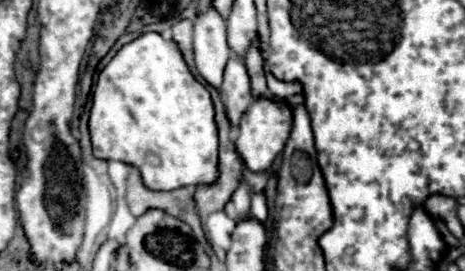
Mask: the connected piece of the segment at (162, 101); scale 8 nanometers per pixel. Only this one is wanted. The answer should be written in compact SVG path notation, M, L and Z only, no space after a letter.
M149 31L127 43L99 73L89 113L93 155L115 159L139 169L145 187L171 191L179 187L213 185L219 179L219 135L211 93L189 71L179 45L161 33Z

